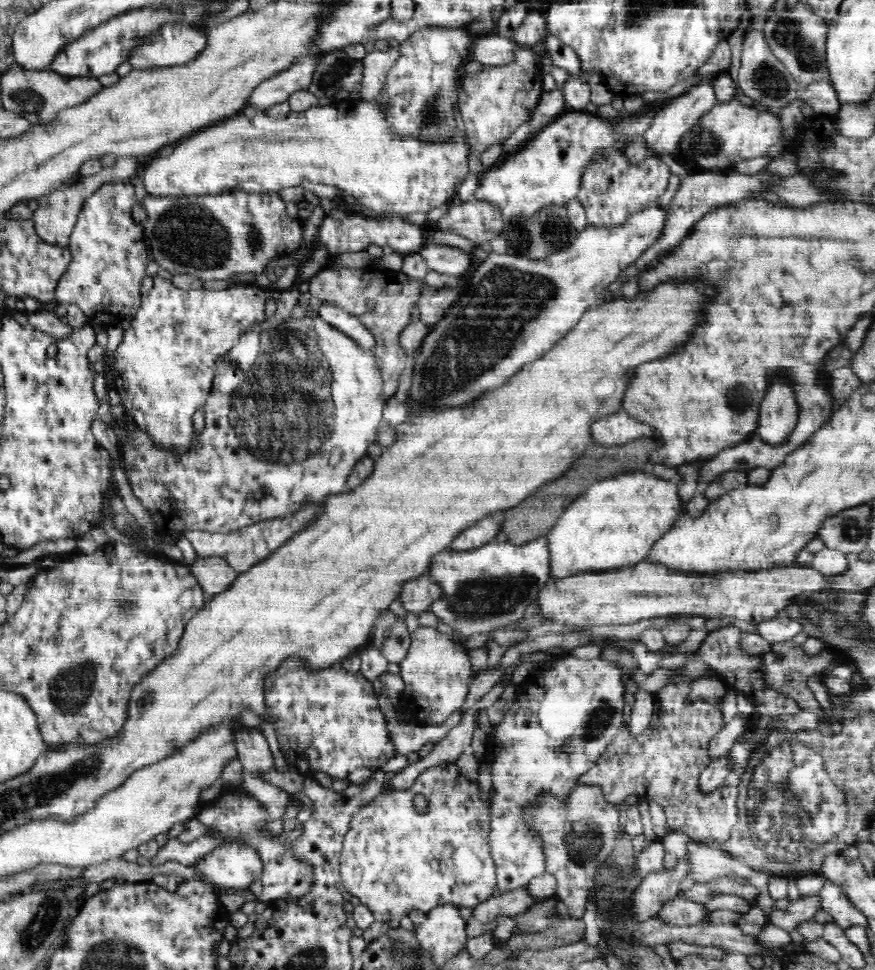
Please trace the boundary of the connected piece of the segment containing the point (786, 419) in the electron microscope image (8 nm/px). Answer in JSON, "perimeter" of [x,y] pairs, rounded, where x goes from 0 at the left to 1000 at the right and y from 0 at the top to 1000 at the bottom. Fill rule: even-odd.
{"perimeter":[[[882,391],[882,398],[877,407],[872,408],[867,419],[867,434],[863,449],[885,461],[898,456],[901,448],[910,441],[912,435],[912,416],[910,416],[909,401],[903,400],[901,391]]]}

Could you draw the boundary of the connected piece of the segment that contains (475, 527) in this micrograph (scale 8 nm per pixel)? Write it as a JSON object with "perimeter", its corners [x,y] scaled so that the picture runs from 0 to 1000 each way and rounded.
{"perimeter":[[[553,534],[533,544],[528,551],[514,561],[514,566],[523,569],[533,569],[562,560],[565,554],[573,547],[574,536],[571,534]]]}

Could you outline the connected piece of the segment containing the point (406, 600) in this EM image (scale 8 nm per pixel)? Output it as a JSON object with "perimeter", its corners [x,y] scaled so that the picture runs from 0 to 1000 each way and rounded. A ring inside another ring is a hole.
{"perimeter":[[[488,591],[478,596],[469,597],[457,607],[457,621],[464,631],[478,634],[491,629],[491,625],[503,619],[507,611],[505,605]]]}

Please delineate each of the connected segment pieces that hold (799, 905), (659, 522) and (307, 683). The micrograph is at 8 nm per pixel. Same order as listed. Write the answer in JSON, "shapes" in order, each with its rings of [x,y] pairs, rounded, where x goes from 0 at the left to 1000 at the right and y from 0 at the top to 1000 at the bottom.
{"shapes":[[[[937,923],[917,925],[903,929],[898,938],[885,937],[879,941],[879,951],[903,961],[911,953],[930,946],[937,938]]],[[[711,489],[673,500],[664,511],[658,511],[641,528],[639,535],[624,551],[630,574],[627,596],[640,598],[641,595],[658,594],[663,590],[688,591],[737,578],[745,561],[763,548],[779,530],[781,520],[775,499],[761,497],[747,489]]],[[[328,680],[327,684],[320,685],[320,689],[311,694],[312,704],[304,713],[304,727],[306,734],[314,739],[315,746],[313,746],[313,753],[315,754],[315,761],[318,762],[318,769],[327,781],[329,790],[336,790],[338,794],[342,794],[350,801],[359,801],[360,798],[375,798],[382,805],[391,804],[393,808],[401,808],[398,798],[407,792],[422,792],[422,793],[434,793],[439,790],[446,781],[453,779],[453,770],[450,770],[450,764],[448,764],[447,757],[445,757],[445,752],[442,748],[441,737],[434,732],[433,716],[427,714],[427,709],[425,704],[421,700],[416,699],[414,694],[409,693],[407,695],[400,694],[400,692],[393,691],[390,684],[379,685],[377,689],[370,689],[363,692],[350,692],[349,685],[344,685],[344,680]]]]}

